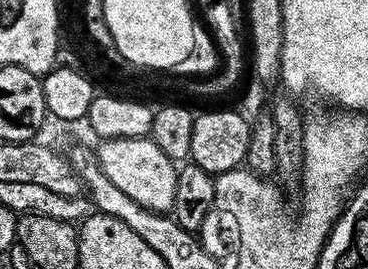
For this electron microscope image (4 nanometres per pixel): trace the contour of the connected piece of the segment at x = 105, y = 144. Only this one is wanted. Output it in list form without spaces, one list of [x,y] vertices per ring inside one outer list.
[[[152,137],[107,138],[100,145],[101,147],[96,147],[95,153],[103,172],[107,172],[108,178],[111,179],[111,184],[115,184],[120,190],[127,192],[127,196],[131,196],[131,200],[135,200],[137,204],[143,204],[143,208],[162,212],[172,211],[178,192],[178,167],[166,156],[163,148],[159,148],[159,144],[153,142]]]

